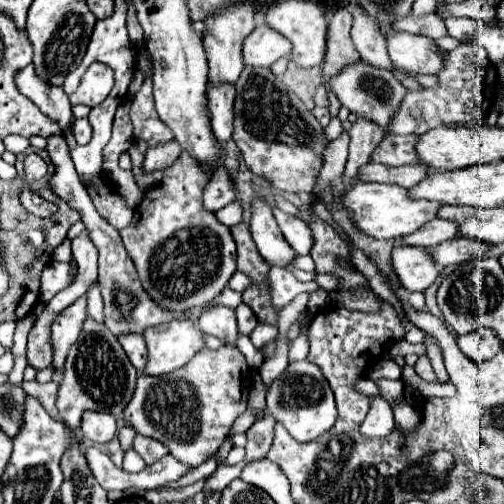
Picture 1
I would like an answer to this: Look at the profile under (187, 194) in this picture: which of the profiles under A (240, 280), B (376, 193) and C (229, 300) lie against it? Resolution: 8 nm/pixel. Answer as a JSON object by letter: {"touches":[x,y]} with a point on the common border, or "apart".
{"A":{"touches":[231,276]},"B":"apart","C":{"touches":[219,294]}}

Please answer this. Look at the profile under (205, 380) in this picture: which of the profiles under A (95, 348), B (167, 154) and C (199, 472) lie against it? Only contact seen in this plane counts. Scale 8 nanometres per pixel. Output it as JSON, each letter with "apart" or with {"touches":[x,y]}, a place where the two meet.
{"A":{"touches":[134,390]},"B":"apart","C":{"touches":[203,462]}}

